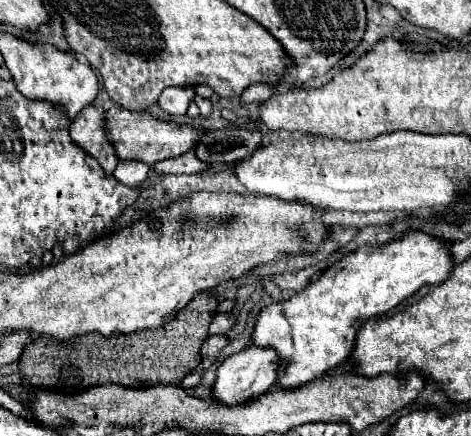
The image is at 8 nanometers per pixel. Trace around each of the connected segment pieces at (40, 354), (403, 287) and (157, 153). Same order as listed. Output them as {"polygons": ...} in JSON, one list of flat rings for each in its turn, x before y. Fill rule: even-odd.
{"polygons":[[[212,291,198,293,174,319,154,331,118,333,104,337,88,333,68,341,52,337,32,339,20,357,22,383,32,387,48,387,52,391,78,391,82,387,116,383,126,387,178,385,184,375,200,365,200,347,208,337,208,325,218,311,218,297]],[[408,231,400,239,394,239,386,245,360,247,354,253,346,255,342,261,328,267,318,281,312,281,298,295,262,309,252,333,252,343,260,347,274,347,278,351,282,363,278,383,284,389,296,389,348,361,354,351,356,335,368,319,396,307,400,301,416,293,424,283,444,283,444,279,450,277,452,269,454,261,450,253,450,243,444,239,436,239,424,231]],[[118,105,106,111,106,131,108,131,108,139,116,147,120,161,142,161,146,165,154,165,164,159,180,157,180,155,196,149,200,139,206,135,206,129,202,129,202,127,178,125,174,121,166,123,166,121,152,117,146,109,132,111,132,109,124,109]]]}

